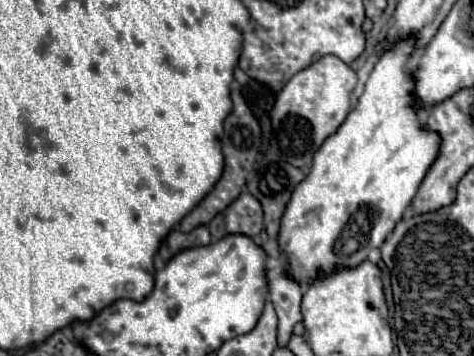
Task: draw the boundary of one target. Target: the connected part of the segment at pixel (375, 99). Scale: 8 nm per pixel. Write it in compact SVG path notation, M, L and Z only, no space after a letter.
M408 36L400 38L390 46L390 50L382 52L356 106L340 128L322 142L314 154L310 174L292 192L282 216L278 244L290 260L290 274L294 280L308 284L318 272L332 272L338 266L358 266L362 260L366 260L368 252L378 248L400 222L428 168L436 160L442 140L440 134L428 130L418 116L416 80L408 68L414 50L416 40L414 36Z

